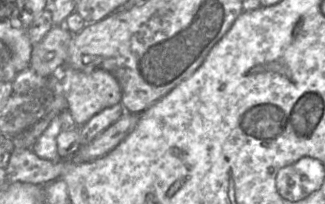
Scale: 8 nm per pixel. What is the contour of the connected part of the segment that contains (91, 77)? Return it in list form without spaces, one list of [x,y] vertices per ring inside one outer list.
[[[63,67],[58,74],[67,110],[77,126],[83,126],[97,113],[121,102],[121,87],[106,70],[83,72]]]

